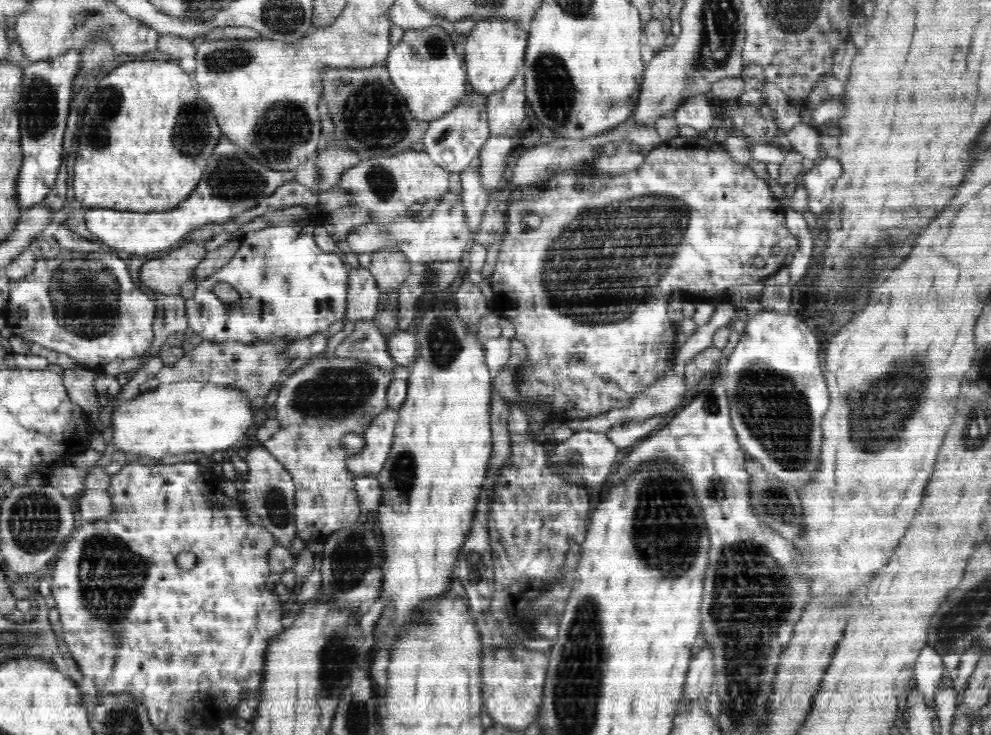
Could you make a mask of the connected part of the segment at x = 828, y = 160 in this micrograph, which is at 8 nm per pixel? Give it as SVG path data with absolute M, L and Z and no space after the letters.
M826 157L820 164L803 172L802 184L808 191L808 205L811 212L820 214L832 202L832 190L836 180L842 176L842 166L836 157Z

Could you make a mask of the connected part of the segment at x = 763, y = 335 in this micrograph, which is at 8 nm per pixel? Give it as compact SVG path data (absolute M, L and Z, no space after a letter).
M768 310L752 314L746 321L744 332L732 353L727 356L724 372L720 374L724 379L730 403L731 423L738 442L750 458L758 460L764 466L766 472L774 474L786 484L807 486L820 464L820 422L830 404L827 381L820 369L820 342L815 332L800 318Z

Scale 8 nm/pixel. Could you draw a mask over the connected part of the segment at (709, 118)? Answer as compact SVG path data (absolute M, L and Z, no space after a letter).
M692 97L685 100L672 114L679 126L690 126L701 134L714 129L720 122L712 113L709 98Z

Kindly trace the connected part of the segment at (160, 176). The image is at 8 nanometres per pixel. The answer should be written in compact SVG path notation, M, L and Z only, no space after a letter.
M165 58L126 61L102 78L88 104L79 134L80 150L75 158L74 191L85 210L124 208L134 212L164 212L176 208L196 190L208 158L220 140L221 130L209 104L197 91L193 75L184 72L178 64L179 61Z

